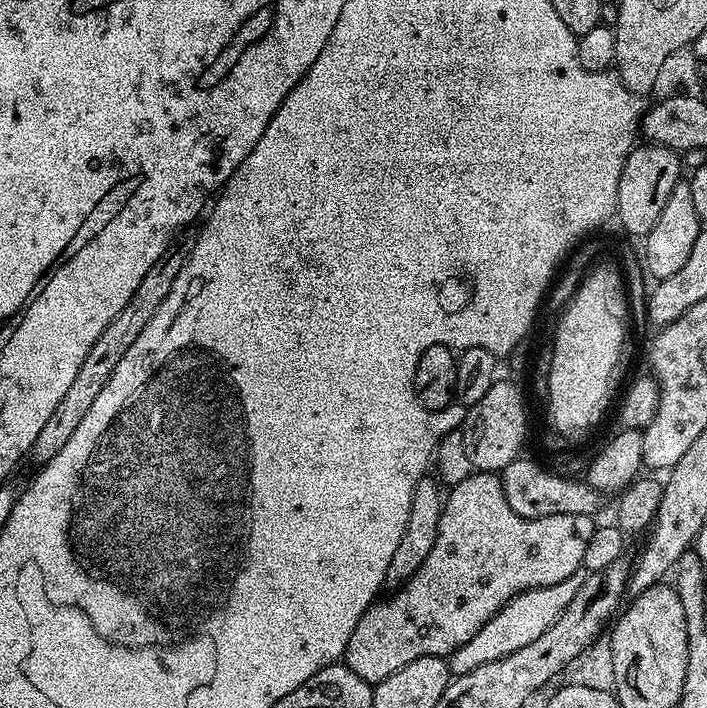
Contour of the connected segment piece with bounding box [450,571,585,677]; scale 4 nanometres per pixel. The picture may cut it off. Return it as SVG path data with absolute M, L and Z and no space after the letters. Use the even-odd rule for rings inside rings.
M578 571L570 574L570 578L562 578L562 582L554 582L554 586L531 588L518 593L509 604L498 610L498 614L494 614L494 618L490 618L490 622L482 626L482 630L478 630L478 634L474 634L474 638L470 638L470 642L466 642L457 652L452 653L451 675L457 677L470 674L470 670L474 670L479 664L485 664L488 660L497 660L508 652L522 650L522 646L534 642L534 638L538 638L538 634L545 632L554 622L554 618L558 618L558 614L562 614L562 610L570 606L570 598L578 594L584 577L585 573Z

